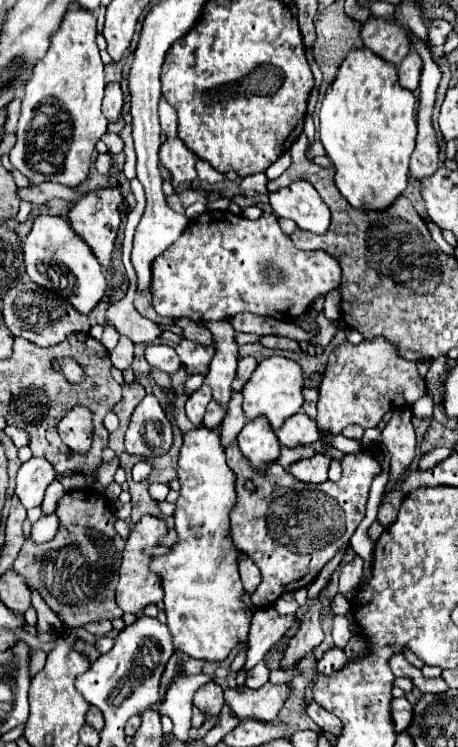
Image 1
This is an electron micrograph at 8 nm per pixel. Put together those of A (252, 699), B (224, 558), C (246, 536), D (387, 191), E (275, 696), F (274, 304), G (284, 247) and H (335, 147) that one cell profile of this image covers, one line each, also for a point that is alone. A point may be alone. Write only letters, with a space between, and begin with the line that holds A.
A E
B
C
D H
F G

